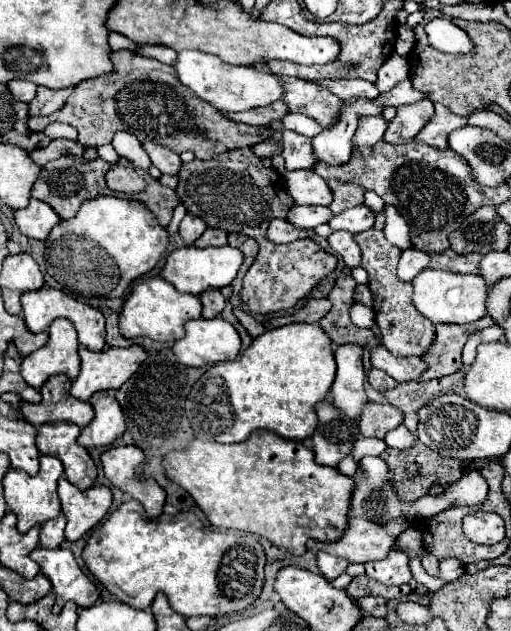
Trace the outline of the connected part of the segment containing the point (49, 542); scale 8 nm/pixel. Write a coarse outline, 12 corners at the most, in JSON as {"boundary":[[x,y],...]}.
{"boundary":[[65,516],[45,522],[39,534],[43,548],[59,548],[65,540]]}

